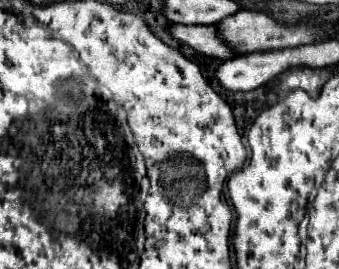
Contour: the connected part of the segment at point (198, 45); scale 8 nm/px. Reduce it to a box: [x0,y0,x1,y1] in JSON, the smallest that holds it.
[168,24,234,60]

